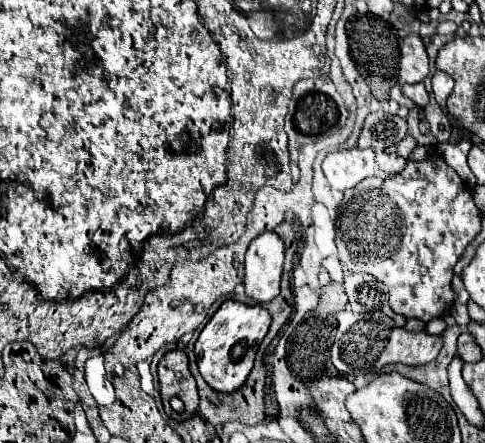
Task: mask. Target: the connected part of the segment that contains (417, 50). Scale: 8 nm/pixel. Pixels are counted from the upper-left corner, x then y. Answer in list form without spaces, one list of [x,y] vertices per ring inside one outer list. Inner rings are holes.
[[[417,33],[401,39],[399,83],[419,83],[429,75],[429,55]]]

